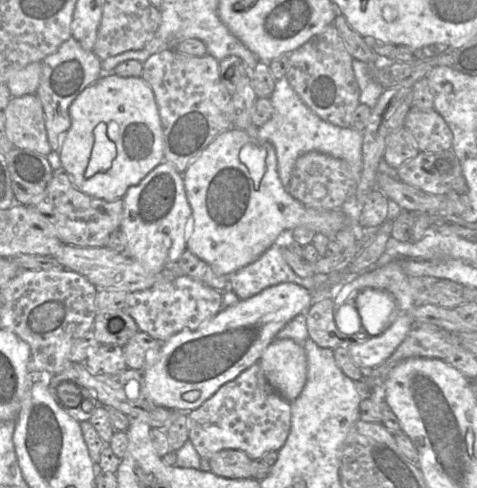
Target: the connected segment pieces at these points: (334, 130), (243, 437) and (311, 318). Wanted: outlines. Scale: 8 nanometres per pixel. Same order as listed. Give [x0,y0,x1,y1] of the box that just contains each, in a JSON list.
[[256,77,363,190],[187,362,291,460],[306,298,369,350]]

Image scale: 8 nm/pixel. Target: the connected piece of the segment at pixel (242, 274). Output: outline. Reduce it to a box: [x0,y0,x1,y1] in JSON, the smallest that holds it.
[229,231,327,300]

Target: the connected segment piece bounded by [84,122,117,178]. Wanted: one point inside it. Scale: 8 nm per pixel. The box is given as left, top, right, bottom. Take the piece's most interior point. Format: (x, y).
(104, 151)

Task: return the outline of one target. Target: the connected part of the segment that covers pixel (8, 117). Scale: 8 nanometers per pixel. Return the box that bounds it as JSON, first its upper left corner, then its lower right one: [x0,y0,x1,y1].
[3,94,51,156]

